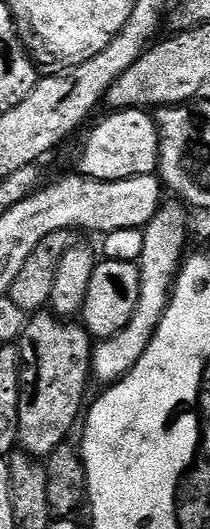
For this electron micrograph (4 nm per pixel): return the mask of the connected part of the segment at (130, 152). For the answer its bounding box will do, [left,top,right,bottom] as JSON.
[80,108,161,180]

